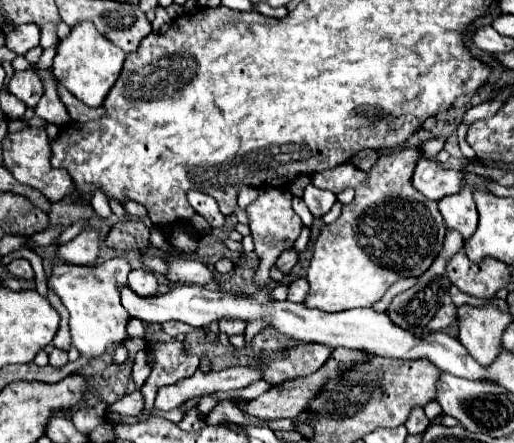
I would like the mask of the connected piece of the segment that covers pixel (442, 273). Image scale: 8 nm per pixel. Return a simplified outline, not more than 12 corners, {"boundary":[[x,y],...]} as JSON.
{"boundary":[[455,231],[419,281],[397,295],[389,317],[415,337],[457,321],[447,261],[463,247]]}

